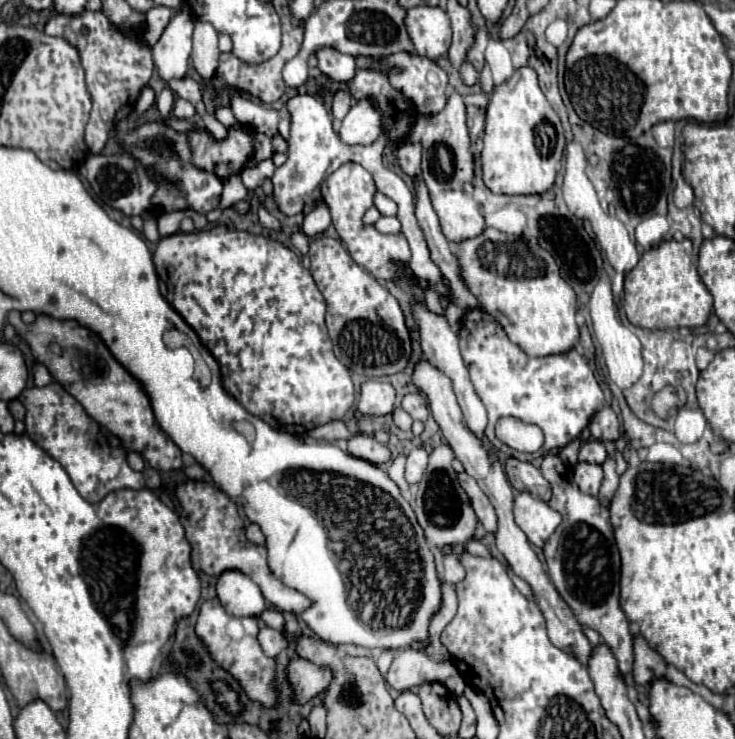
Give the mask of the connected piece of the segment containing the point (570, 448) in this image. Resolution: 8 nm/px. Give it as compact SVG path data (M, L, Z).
M574 440L574 442L570 442L568 446L564 446L562 450L560 450L560 458L562 458L562 462L564 464L568 464L568 466L574 466L578 460L576 460L576 456L578 456L578 450L580 450L580 444L582 444L582 440Z

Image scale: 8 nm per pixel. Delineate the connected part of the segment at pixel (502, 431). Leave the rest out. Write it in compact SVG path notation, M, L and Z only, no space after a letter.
M510 416L498 420L496 434L504 444L518 452L538 452L544 444L544 434L538 430L538 426Z

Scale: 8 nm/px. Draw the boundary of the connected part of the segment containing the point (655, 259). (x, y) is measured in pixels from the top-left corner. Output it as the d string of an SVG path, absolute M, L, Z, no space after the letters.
M687 238L664 240L644 252L640 262L624 278L622 306L630 324L648 330L704 326L712 312L713 297L698 276L692 242Z

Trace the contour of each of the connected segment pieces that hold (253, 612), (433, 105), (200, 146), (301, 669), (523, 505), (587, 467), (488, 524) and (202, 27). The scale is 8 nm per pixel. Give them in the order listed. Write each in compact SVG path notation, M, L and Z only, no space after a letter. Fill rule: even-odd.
M228 570L218 576L218 600L232 616L260 616L266 608L260 588L242 572Z
M390 54L390 58L382 58L382 62L374 62L374 58L356 58L356 66L362 66L362 70L382 70L388 74L394 90L402 92L402 96L422 114L434 114L446 106L448 76L436 62L430 62L430 58L422 58L418 54Z
M248 128L230 130L228 138L218 142L206 132L188 132L192 144L194 166L214 172L222 180L228 180L234 172L240 172L254 154L252 134Z
M294 656L286 668L286 678L292 686L292 700L296 704L306 704L316 694L324 692L330 684L330 670L316 666L300 656Z
M520 492L514 500L514 518L516 524L524 530L528 540L542 548L556 526L562 522L562 516L552 510L546 502L532 498L526 492Z
M580 462L574 466L574 482L584 494L598 496L598 488L602 482L602 468L598 464Z
M460 472L458 474L458 482L460 486L464 488L464 492L468 494L470 502L472 502L472 508L478 516L478 520L482 522L482 526L488 530L488 532L494 532L496 530L496 514L494 514L494 508L490 504L490 500L486 498L486 494L480 490L480 486L476 484L474 478L470 478L466 472Z
M196 24L194 28L194 50L192 50L192 62L196 72L210 80L218 66L218 32L210 24Z

